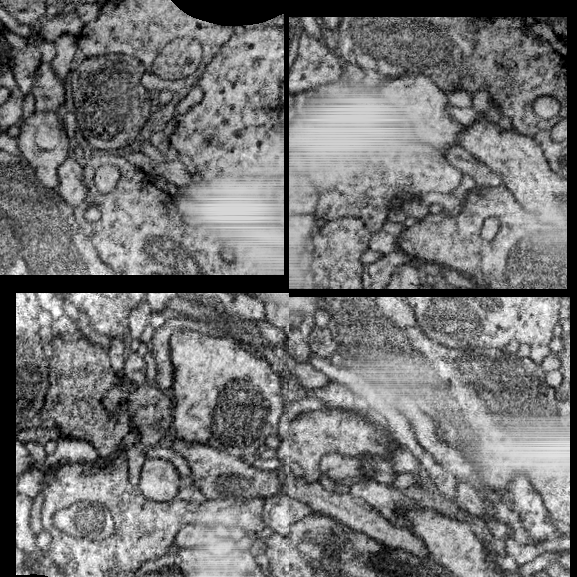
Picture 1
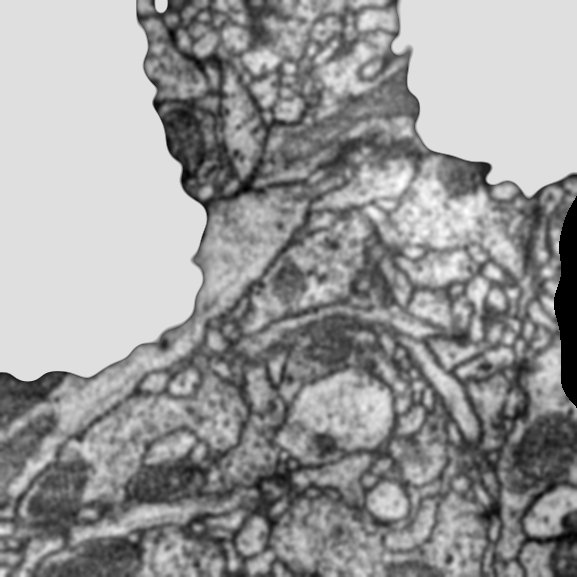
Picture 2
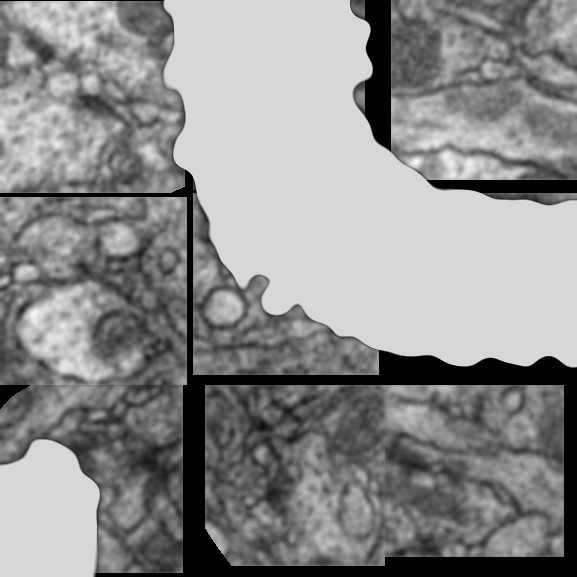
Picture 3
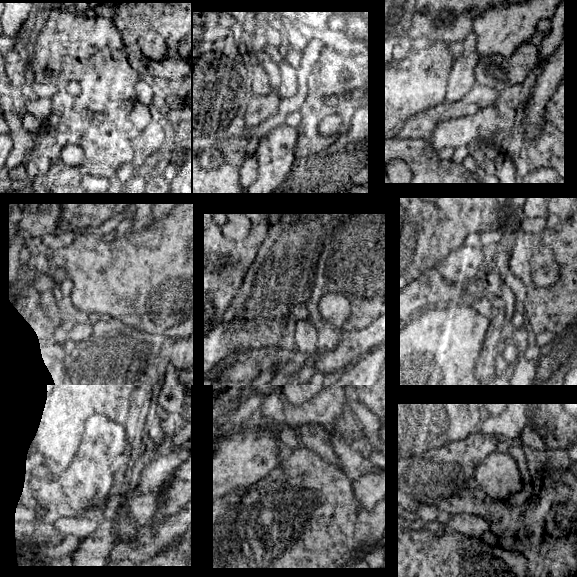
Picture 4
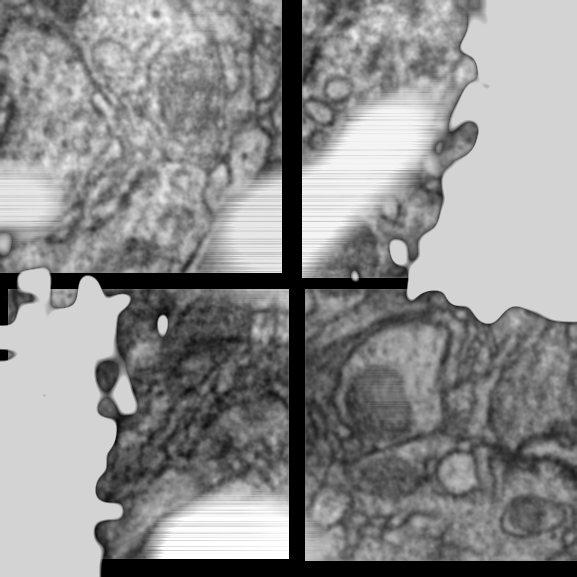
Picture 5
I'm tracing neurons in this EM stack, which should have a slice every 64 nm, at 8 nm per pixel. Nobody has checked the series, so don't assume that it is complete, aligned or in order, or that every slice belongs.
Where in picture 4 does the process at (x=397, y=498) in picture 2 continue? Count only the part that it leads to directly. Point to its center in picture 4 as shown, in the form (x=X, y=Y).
(x=499, y=476)

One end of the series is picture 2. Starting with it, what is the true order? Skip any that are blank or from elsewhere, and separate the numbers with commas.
2, 3, 1, 5, 4

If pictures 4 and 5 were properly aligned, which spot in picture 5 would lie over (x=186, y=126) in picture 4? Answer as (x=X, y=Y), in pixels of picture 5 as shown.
(x=143, y=137)

